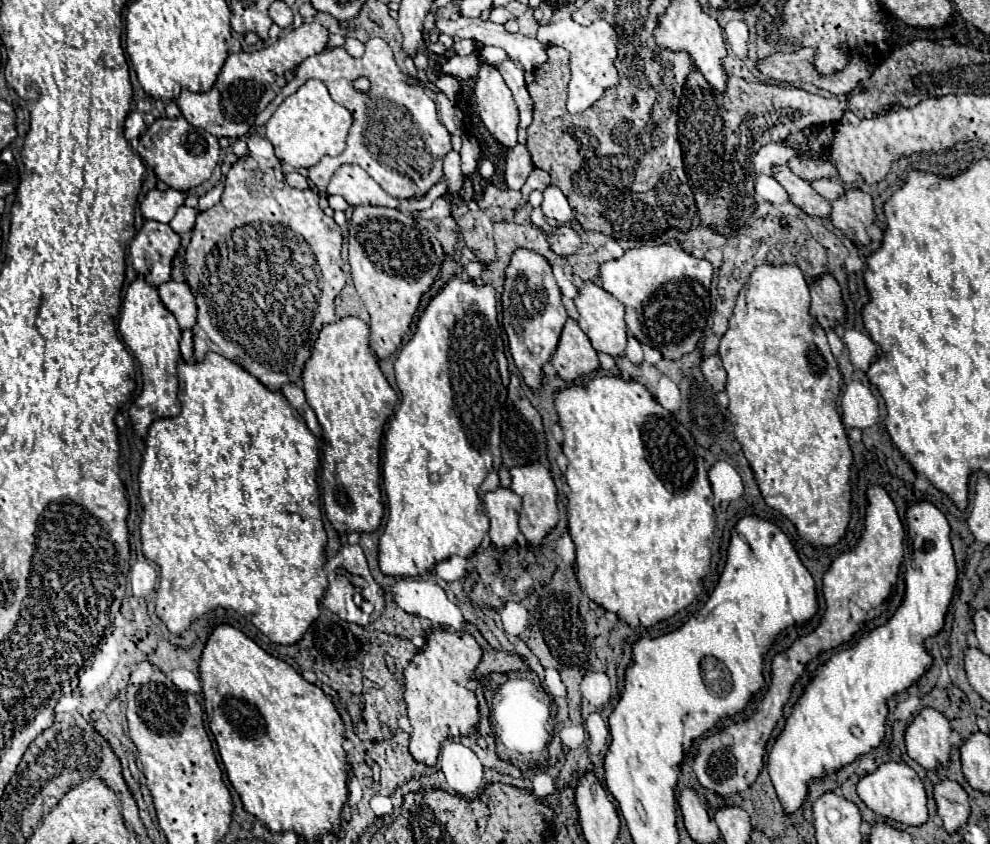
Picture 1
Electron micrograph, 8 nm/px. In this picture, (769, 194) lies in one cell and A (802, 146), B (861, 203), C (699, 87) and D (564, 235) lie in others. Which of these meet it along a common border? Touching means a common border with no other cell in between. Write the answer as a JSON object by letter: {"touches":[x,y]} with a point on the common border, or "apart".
{"A":"apart","B":"apart","C":{"touches":[753,185]},"D":"apart"}

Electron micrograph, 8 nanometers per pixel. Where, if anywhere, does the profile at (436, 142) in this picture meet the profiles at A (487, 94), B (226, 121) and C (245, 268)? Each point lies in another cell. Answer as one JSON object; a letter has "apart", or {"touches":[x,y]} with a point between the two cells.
{"A":"apart","B":{"touches":[286,85]},"C":{"touches":[316,190]}}

